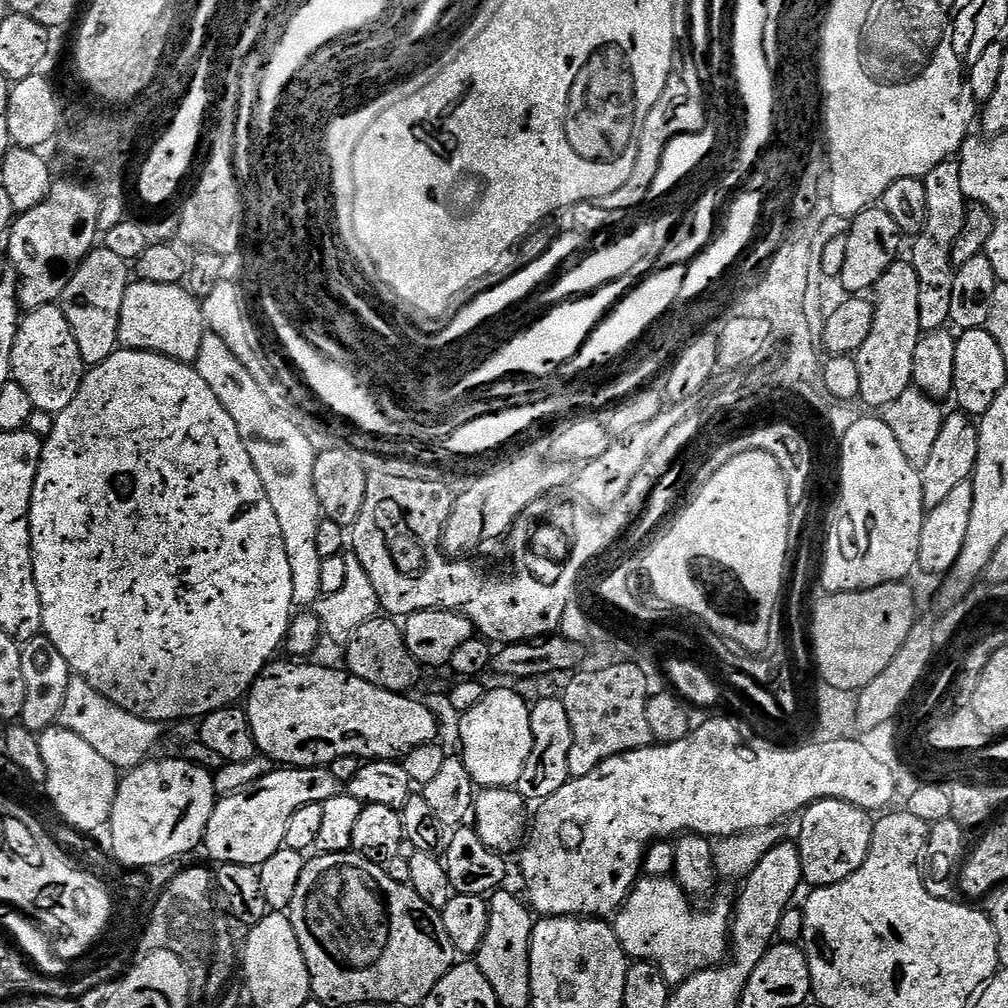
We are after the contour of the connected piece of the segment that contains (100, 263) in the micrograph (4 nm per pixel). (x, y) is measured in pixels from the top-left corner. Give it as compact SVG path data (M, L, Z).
M97 246L80 263L66 290L60 295L59 306L66 314L66 322L70 322L70 330L74 330L74 342L78 342L78 354L82 354L85 365L95 366L106 362L106 358L117 351L122 298L126 298L129 283L129 261L118 258L118 254L106 247Z

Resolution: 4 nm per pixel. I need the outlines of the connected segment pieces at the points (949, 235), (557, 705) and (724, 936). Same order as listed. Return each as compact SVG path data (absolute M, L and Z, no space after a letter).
M959 159L943 160L928 176L923 177L926 186L926 226L911 241L910 259L914 270L918 270L918 316L921 333L933 332L951 321L950 298L954 298L954 278L957 265L952 264L956 243L964 232L968 220L970 201L962 190L962 170Z
M548 696L537 704L531 705L530 730L534 734L534 746L530 750L530 758L526 762L526 770L522 770L522 778L514 788L525 799L525 801L543 802L550 798L562 786L567 784L570 777L570 746L574 742L574 734L570 730L570 717L566 715L566 706L563 699Z
M645 875L636 881L614 916L616 936L625 954L633 961L652 961L670 986L681 984L704 968L725 963L730 952L729 905L716 904L709 912L699 912L688 899L689 893L675 879Z

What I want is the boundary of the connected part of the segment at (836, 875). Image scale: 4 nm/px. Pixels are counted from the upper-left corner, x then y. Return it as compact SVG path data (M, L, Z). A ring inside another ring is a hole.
M819 800L804 809L800 820L798 847L802 858L804 884L825 888L842 882L866 862L872 845L874 820L865 809L845 800Z

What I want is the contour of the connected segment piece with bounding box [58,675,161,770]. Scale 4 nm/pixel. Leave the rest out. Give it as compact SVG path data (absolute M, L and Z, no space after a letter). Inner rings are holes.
M73 675L70 686L66 686L66 702L62 702L62 714L58 721L59 727L78 734L106 762L110 762L118 770L136 768L153 755L156 743L160 740L161 725L155 720L147 720L126 711L112 700L107 700L89 680Z

